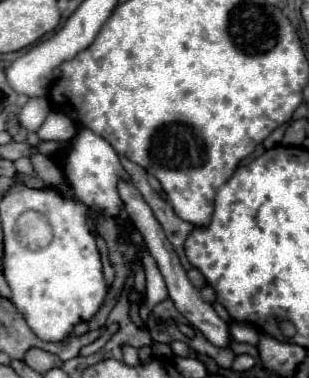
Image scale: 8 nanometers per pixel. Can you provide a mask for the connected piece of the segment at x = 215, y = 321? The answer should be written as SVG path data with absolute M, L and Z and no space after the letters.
M119 182L119 194L121 194L123 202L125 202L125 210L129 212L133 224L135 224L137 230L143 234L143 240L145 240L145 244L147 244L149 254L155 258L155 262L157 262L157 266L159 266L159 270L161 270L161 274L163 274L163 278L165 278L165 284L167 284L167 290L169 290L169 298L173 300L175 308L177 308L177 310L189 320L189 324L195 326L213 346L227 348L227 346L229 346L229 338L231 338L231 336L229 336L227 322L223 322L223 320L217 316L217 312L213 310L213 306L207 304L207 302L201 298L199 290L189 282L189 278L187 278L187 274L185 274L185 270L183 270L179 258L177 258L177 254L175 254L175 250L173 250L173 246L167 242L161 224L155 220L151 208L145 204L143 196L137 192L137 188L135 188L131 182Z

